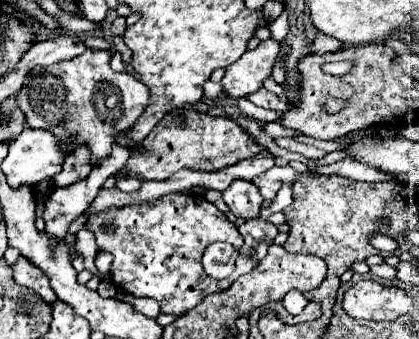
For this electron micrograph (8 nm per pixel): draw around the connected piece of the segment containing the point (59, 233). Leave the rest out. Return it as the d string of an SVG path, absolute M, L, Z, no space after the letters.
M112 145L112 153L110 153L104 161L100 161L100 165L96 165L96 169L90 171L90 177L86 177L84 181L80 181L80 183L76 183L76 185L68 185L68 189L54 189L54 191L52 191L52 195L50 195L50 197L46 199L46 203L44 203L46 233L52 237L52 243L54 243L56 239L64 239L64 237L66 237L70 223L84 213L84 209L92 203L92 199L96 197L96 193L98 193L98 189L102 187L102 183L104 183L110 175L118 173L118 171L126 165L126 161L130 159L130 155L132 155L132 149L124 149L124 145Z

